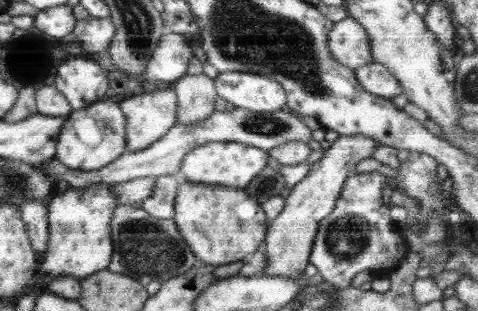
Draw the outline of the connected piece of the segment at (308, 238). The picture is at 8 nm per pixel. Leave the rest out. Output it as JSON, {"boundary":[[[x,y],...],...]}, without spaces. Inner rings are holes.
{"boundary":[[[340,135],[324,150],[320,160],[310,164],[308,174],[292,187],[280,214],[269,222],[264,243],[266,257],[262,275],[285,277],[301,287],[306,286],[304,269],[309,264],[318,224],[334,210],[345,180],[354,173],[356,164],[370,158],[376,147],[378,142],[370,140],[370,137]]]}

